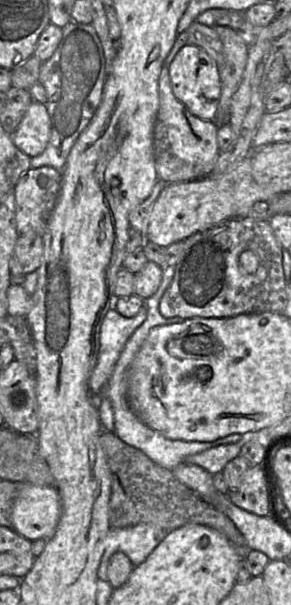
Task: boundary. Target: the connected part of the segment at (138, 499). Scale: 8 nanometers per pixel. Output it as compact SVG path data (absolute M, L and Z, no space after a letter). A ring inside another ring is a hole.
M102 431L100 444L112 476L109 504L111 528L151 523L171 532L187 524L199 524L223 534L241 556L246 557L249 551L246 540L233 522L182 484L172 471L154 463L142 451L123 442L115 432Z

